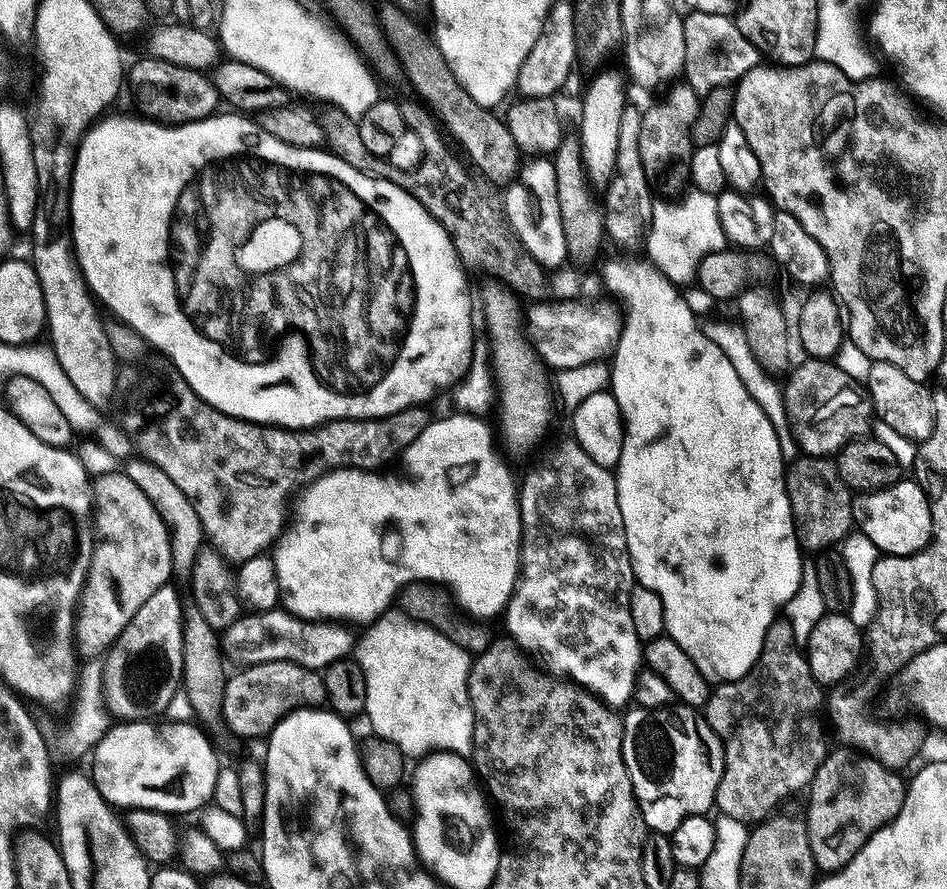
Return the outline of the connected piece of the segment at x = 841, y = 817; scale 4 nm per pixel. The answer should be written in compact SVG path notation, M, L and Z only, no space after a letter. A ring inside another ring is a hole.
M852 750L840 751L844 752L829 751L812 779L806 824L810 829L808 841L812 853L819 853L820 848L824 848L830 859L844 855L843 859L850 861L862 850L868 841L866 834L870 834L874 826L880 828L880 822L886 822L886 818L896 819L904 805L906 780L900 777L899 771L870 756Z

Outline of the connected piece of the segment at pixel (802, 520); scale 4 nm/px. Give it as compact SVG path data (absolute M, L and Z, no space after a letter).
M797 455L797 460L787 465L784 473L784 485L786 494L790 498L790 510L792 521L796 523L796 540L805 553L819 554L828 548L835 548L853 531L852 523L852 501L854 499L853 489L842 482L835 463L831 459L822 456Z

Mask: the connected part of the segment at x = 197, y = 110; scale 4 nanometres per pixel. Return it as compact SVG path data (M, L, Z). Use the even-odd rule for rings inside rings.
M143 59L127 69L126 84L132 87L132 96L147 119L175 126L204 120L217 111L216 103L221 103L222 97L203 71L174 66L165 60Z

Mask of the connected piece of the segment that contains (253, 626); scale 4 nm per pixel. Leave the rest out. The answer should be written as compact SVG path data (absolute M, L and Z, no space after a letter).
M273 610L263 614L244 614L239 620L235 620L231 626L223 629L222 632L222 652L229 661L236 663L236 666L247 666L250 664L261 664L269 660L270 662L294 662L307 668L323 670L336 660L343 660L353 651L354 636L347 632L347 627L328 622L313 622L311 620L301 620L299 616L293 616L287 610Z

